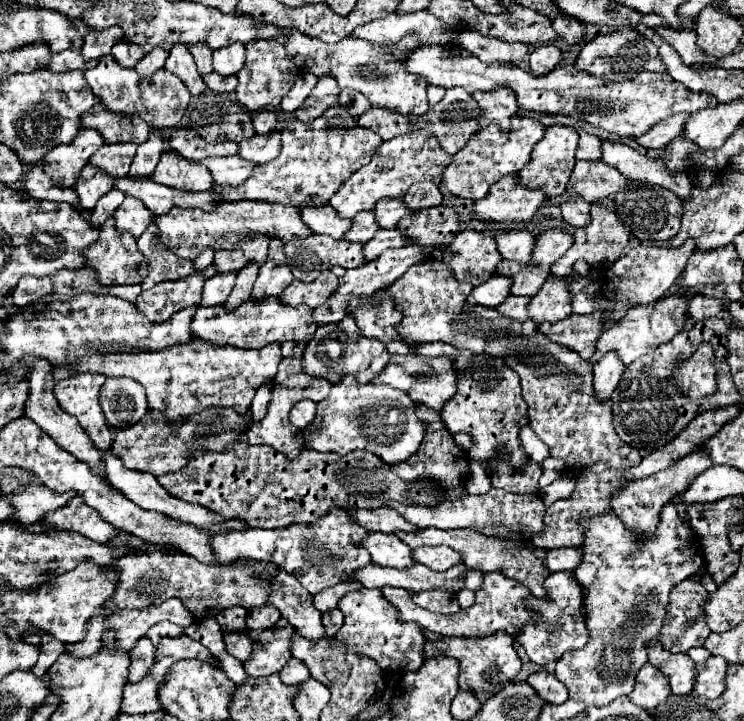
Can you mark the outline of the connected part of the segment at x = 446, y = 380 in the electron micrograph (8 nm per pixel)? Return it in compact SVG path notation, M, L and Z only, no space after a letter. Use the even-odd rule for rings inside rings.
M417 354L407 356L391 356L385 370L375 378L377 384L389 384L393 388L401 388L411 396L411 400L425 404L427 408L441 412L441 408L447 404L449 398L455 396L459 372L453 368L453 360L449 356L437 356L437 358L425 358Z

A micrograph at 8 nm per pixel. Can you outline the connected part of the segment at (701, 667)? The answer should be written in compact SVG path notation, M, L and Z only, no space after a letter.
M711 656L707 662L697 664L697 686L695 690L707 698L715 700L725 692L725 676L727 676L727 664L721 660L721 656Z

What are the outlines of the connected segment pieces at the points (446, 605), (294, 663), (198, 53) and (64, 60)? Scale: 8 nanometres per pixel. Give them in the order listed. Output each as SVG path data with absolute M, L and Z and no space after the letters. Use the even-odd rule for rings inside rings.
M427 590L427 592L413 594L413 602L417 606L423 606L423 608L427 608L431 612L439 612L439 614L459 612L457 598L451 592L443 592L443 590Z
M291 658L289 664L285 664L285 668L279 672L279 676L287 686L299 686L311 678L309 668L297 658Z
M191 44L189 46L189 52L193 54L193 58L195 58L195 64L197 64L197 70L199 70L199 74L209 74L209 72L213 72L213 62L211 62L211 50L209 50L209 46L207 44Z
M65 50L51 56L51 62L45 68L53 68L53 72L69 72L69 70L89 70L95 68L99 60L85 60L77 50Z

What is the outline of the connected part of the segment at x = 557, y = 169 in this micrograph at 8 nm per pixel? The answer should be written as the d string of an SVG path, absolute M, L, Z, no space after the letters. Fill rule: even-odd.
M549 126L545 136L533 146L531 152L531 160L527 162L527 166L517 172L521 184L529 186L529 188L543 188L543 192L547 196L561 196L567 188L569 176L573 172L573 164L575 164L575 150L577 150L577 142L579 142L579 134L575 128L569 126Z

